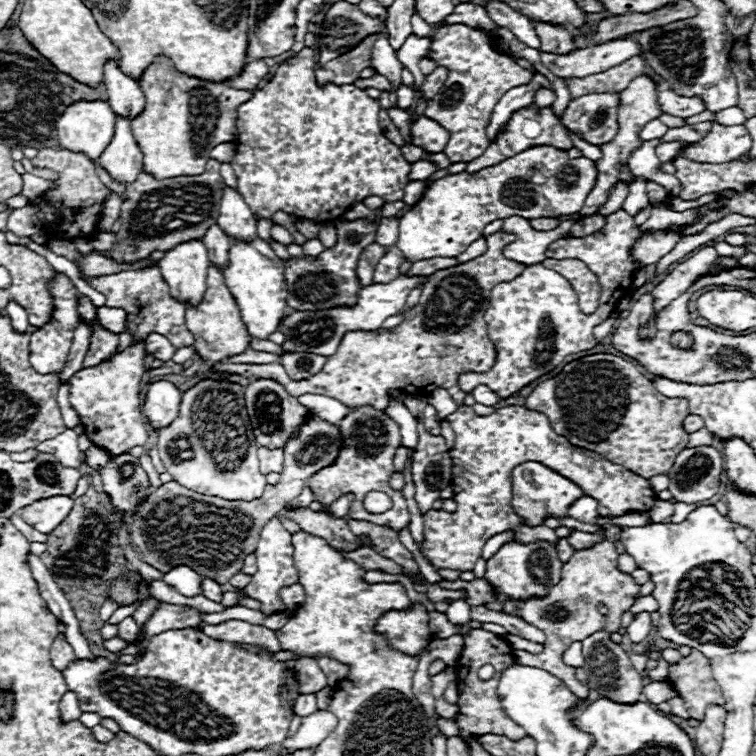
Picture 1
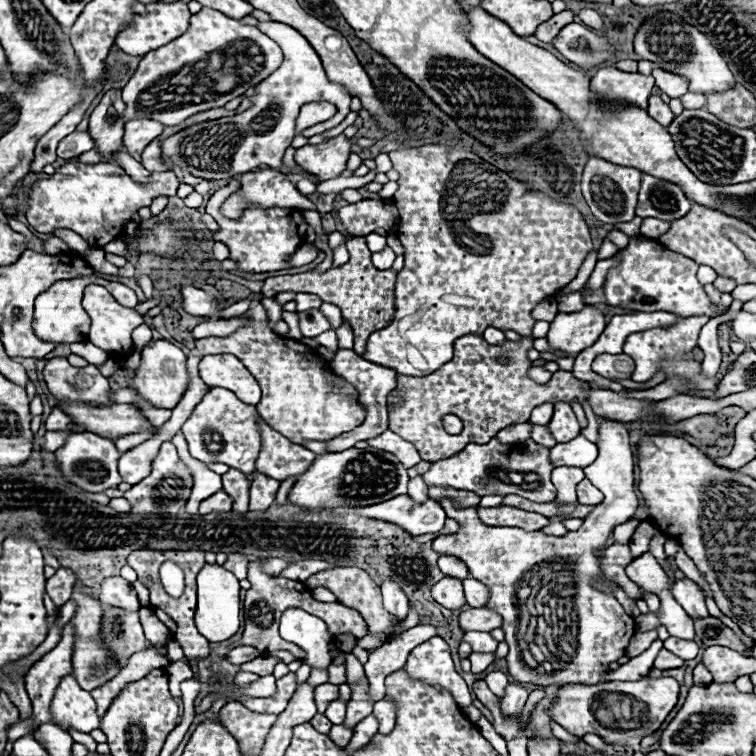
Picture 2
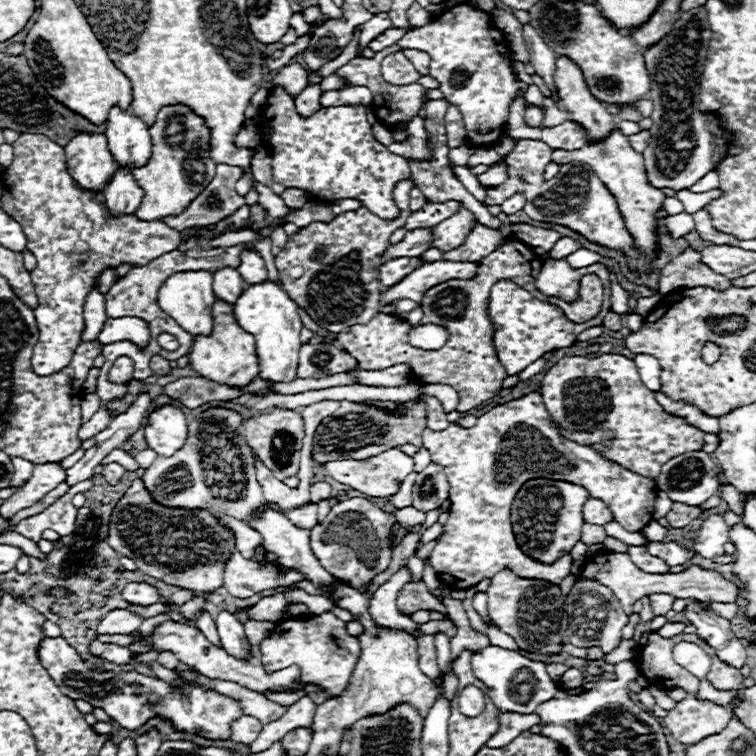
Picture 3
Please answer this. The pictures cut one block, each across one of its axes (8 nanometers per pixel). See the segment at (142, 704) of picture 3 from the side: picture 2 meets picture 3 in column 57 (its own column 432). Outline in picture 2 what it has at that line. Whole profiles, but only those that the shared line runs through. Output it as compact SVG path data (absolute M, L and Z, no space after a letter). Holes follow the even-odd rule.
M434 636L424 644L416 646L408 656L406 670L416 680L424 680L436 688L448 690L460 708L466 708L472 704L468 686L454 668L450 646L440 636Z

